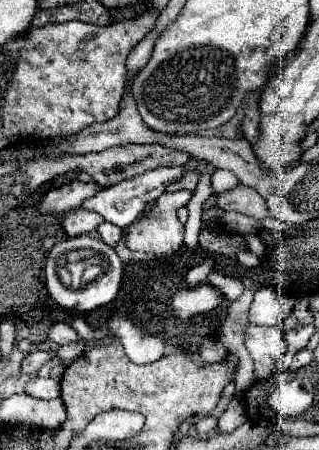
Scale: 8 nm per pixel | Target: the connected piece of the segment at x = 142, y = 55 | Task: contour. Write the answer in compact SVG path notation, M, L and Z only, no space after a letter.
M155 26L155 28L131 50L131 54L129 54L129 58L127 58L127 70L129 70L129 72L127 72L127 82L129 82L129 76L131 76L131 74L139 72L139 70L147 64L147 60L151 58L155 40L159 38L161 32L163 32L163 28L161 28L161 26Z

